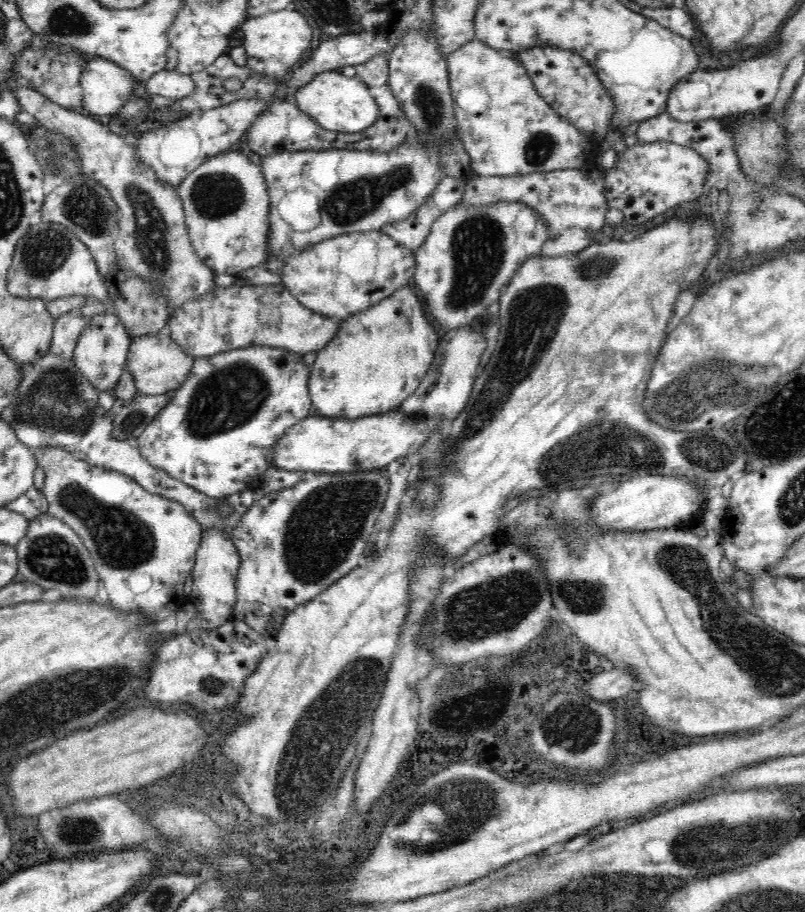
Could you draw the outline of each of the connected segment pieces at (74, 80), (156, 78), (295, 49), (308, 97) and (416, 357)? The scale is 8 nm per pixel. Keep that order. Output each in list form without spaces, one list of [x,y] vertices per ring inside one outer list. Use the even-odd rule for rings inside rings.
[[[29,45],[14,58],[13,67],[22,81],[40,94],[43,94],[47,100],[59,104],[62,108],[69,109],[78,106],[78,110],[80,110],[80,108],[83,107],[83,90],[80,86],[80,76],[82,76],[82,68],[84,68],[84,64],[86,64],[86,59],[87,57],[84,55],[69,49],[61,49],[61,52],[56,52],[56,50],[48,50],[47,52],[46,50],[42,50],[42,48],[32,48],[32,46]]]
[[[168,69],[162,70],[147,80],[146,92],[160,94],[178,102],[195,89],[191,75],[180,74]]]
[[[296,10],[270,12],[250,19],[240,26],[244,32],[243,46],[246,49],[246,66],[254,74],[271,76],[273,80],[282,80],[296,62],[303,59],[306,49],[312,42],[312,28]]]
[[[338,70],[314,76],[291,99],[322,128],[336,132],[360,132],[372,126],[380,116],[376,99],[370,95],[369,86],[356,76],[350,78],[340,74]]]
[[[410,286],[399,288],[382,302],[339,322],[338,334],[317,352],[317,357],[310,366],[311,401],[320,414],[333,419],[344,417],[354,420],[398,409],[400,404],[419,387],[434,360],[440,339],[438,332],[426,319],[424,308]]]

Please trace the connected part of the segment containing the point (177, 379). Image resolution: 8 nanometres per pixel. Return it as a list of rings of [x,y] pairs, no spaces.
[[[166,324],[157,335],[134,337],[129,346],[126,367],[135,380],[137,391],[150,397],[180,388],[193,367],[195,358],[188,356],[170,337],[168,328],[169,325]]]

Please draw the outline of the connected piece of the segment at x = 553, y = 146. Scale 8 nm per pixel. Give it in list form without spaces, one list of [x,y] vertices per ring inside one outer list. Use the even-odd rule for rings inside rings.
[[[475,39],[447,58],[455,118],[460,125],[464,148],[470,155],[470,164],[478,175],[514,176],[584,168],[595,159],[597,152],[588,136],[550,108],[514,56],[497,52]],[[468,82],[480,84],[480,88],[490,96],[488,108],[480,114],[468,114],[456,104],[460,90]]]

